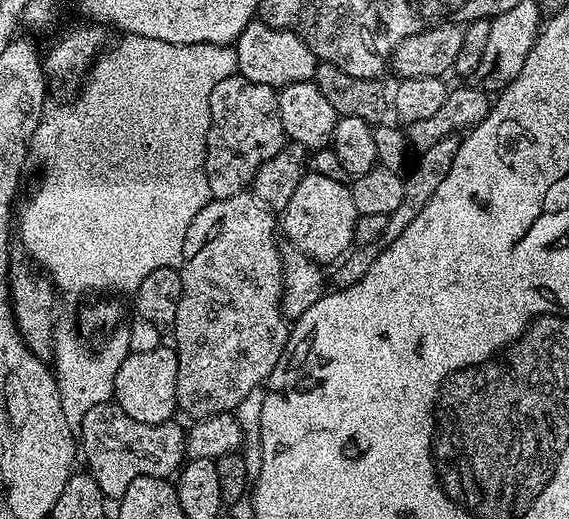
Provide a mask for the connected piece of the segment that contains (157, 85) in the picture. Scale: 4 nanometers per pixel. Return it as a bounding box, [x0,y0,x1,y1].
[16,35,238,296]

